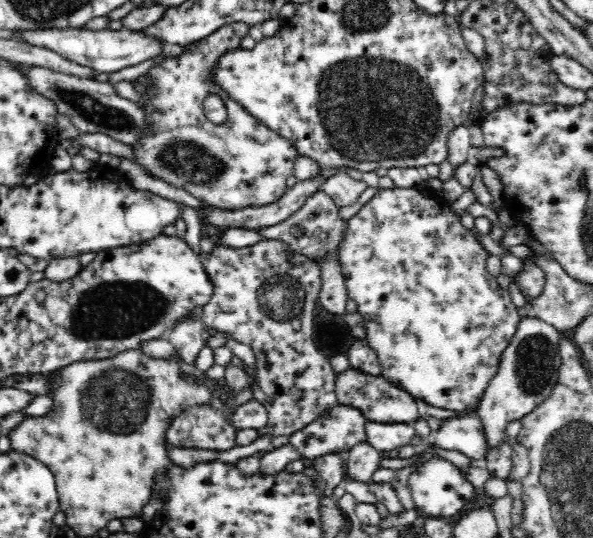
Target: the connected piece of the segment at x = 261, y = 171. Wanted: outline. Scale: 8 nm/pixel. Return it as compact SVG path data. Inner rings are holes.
M243 22L220 27L206 38L191 44L190 48L185 49L180 55L168 58L148 71L146 77L152 77L158 87L156 96L143 96L147 103L147 107L144 107L148 113L146 117L152 121L152 130L140 139L139 145L133 147L137 164L145 167L147 172L185 189L193 197L204 201L207 206L221 210L236 211L277 202L288 191L286 181L294 175L295 161L301 157L298 147L251 116L245 108L229 98L225 90L205 80L213 63L225 51L239 47L241 37L248 34L249 28L250 25ZM210 95L219 96L227 108L227 119L221 125L209 121L206 116L203 101Z

